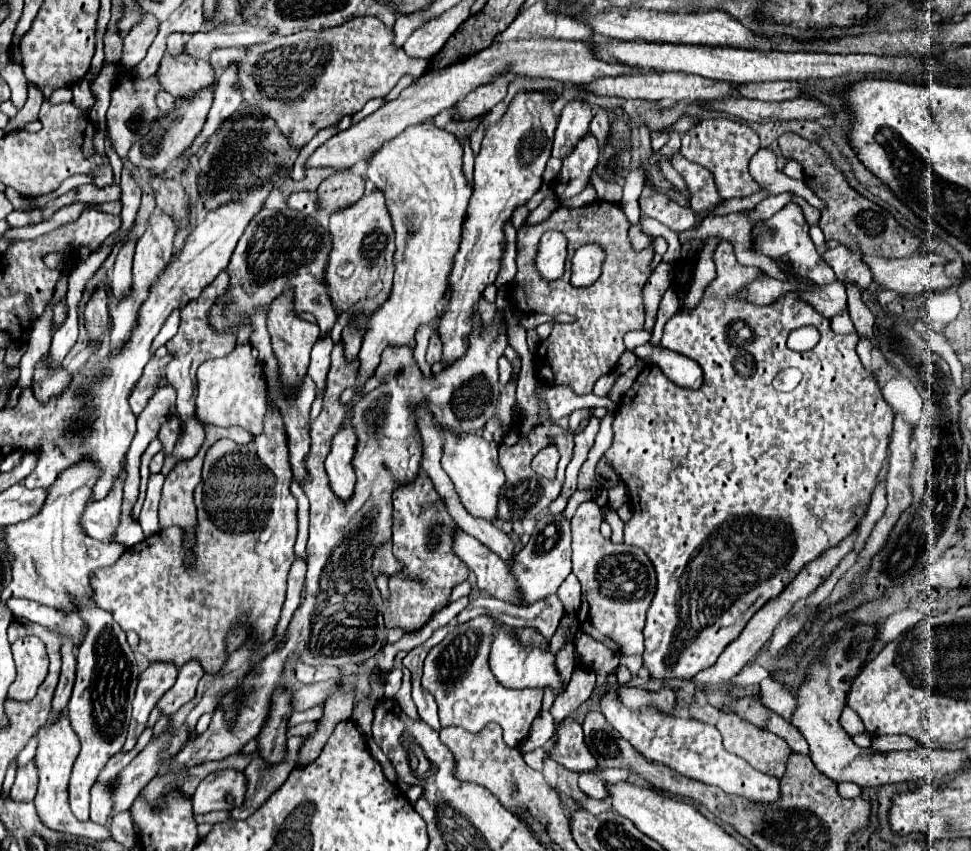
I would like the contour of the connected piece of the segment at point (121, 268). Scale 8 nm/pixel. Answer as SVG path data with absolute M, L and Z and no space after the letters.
M134 241L122 245L116 257L116 265L112 269L112 293L118 299L122 299L122 295L126 295L126 291L130 289L130 263L134 257L134 245Z

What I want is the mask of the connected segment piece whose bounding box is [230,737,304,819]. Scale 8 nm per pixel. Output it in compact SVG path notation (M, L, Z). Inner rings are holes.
M290 737L290 755L286 755L286 763L282 763L282 767L274 767L274 771L266 771L266 767L262 767L262 759L256 757L246 765L244 769L244 773L248 775L246 799L242 807L230 811L232 819L250 817L288 779L302 741L304 741L302 737Z

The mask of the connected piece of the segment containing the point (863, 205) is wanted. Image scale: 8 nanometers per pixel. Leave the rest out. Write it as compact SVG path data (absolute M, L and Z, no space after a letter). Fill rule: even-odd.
M784 133L778 139L780 155L786 159L794 159L804 169L806 185L824 201L824 209L820 211L818 225L824 231L824 239L838 241L848 249L860 251L862 255L878 255L878 257L910 257L920 249L920 239L910 235L904 227L900 227L894 217L886 211L880 211L876 203L866 197L856 197L856 191L848 185L844 175L832 165L826 151L820 145L806 141L794 133Z

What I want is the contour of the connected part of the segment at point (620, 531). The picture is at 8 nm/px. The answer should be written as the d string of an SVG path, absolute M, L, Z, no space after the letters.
M612 511L612 513L606 515L606 521L612 527L612 543L622 543L622 537L624 537L624 523L622 523L622 519Z

